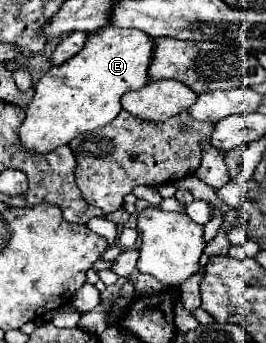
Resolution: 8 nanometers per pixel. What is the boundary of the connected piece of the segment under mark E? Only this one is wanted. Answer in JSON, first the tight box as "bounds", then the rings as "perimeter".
{"bounds":[20,26,154,152],"perimeter":[[[104,26],[88,32],[84,48],[58,68],[50,68],[34,86],[36,94],[20,126],[20,140],[28,150],[50,152],[68,144],[82,132],[110,124],[122,110],[120,98],[130,90],[140,90],[148,80],[154,42],[136,28]]]}

